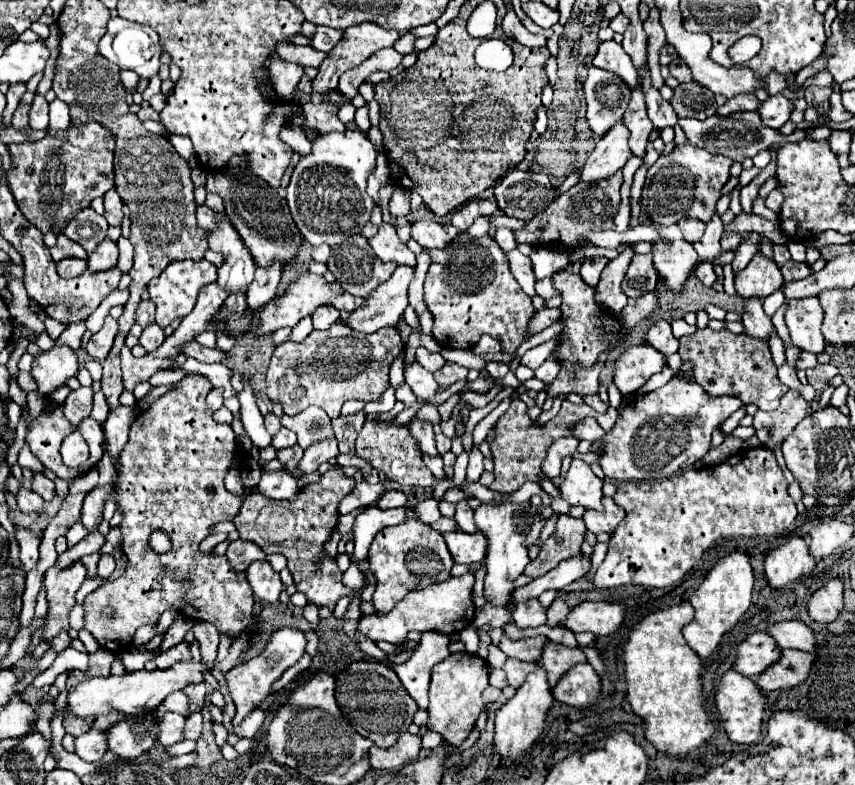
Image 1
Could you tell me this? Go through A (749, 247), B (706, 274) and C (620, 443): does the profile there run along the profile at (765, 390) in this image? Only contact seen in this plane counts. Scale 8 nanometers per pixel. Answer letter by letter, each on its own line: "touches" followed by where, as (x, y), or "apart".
A: apart
B: apart
C: touches (714, 396)

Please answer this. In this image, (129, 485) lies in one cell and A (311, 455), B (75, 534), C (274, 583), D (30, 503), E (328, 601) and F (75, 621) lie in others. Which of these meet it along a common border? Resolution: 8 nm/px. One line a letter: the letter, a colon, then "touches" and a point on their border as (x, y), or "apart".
A: apart
B: apart
C: touches (249, 584)
D: apart
E: touches (239, 509)
F: touches (84, 616)

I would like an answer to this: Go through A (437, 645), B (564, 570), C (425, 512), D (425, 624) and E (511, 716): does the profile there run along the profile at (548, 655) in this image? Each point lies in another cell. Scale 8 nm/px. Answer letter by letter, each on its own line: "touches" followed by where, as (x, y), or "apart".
A: apart
B: apart
C: apart
D: apart
E: touches (546, 674)

